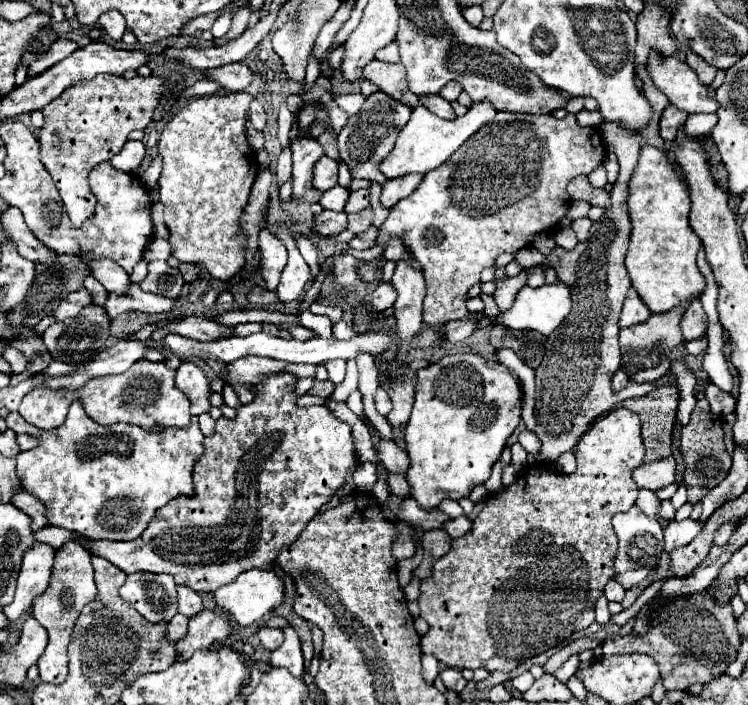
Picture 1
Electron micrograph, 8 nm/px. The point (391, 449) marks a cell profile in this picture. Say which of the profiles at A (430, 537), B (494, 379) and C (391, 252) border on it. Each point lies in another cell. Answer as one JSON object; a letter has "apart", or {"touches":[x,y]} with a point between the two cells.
{"A":"apart","B":{"touches":[408,458]},"C":"apart"}

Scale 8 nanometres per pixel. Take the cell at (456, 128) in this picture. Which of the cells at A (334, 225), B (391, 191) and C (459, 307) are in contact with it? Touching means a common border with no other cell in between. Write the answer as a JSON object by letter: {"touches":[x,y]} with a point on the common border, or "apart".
{"A":"apart","B":{"touches":[406,175]},"C":{"touches":[463,144]}}

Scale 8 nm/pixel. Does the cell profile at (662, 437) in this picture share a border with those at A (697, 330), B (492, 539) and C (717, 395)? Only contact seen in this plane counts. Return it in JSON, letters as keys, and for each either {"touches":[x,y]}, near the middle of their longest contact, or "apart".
{"A":"apart","B":{"touches":[640,428]},"C":"apart"}

